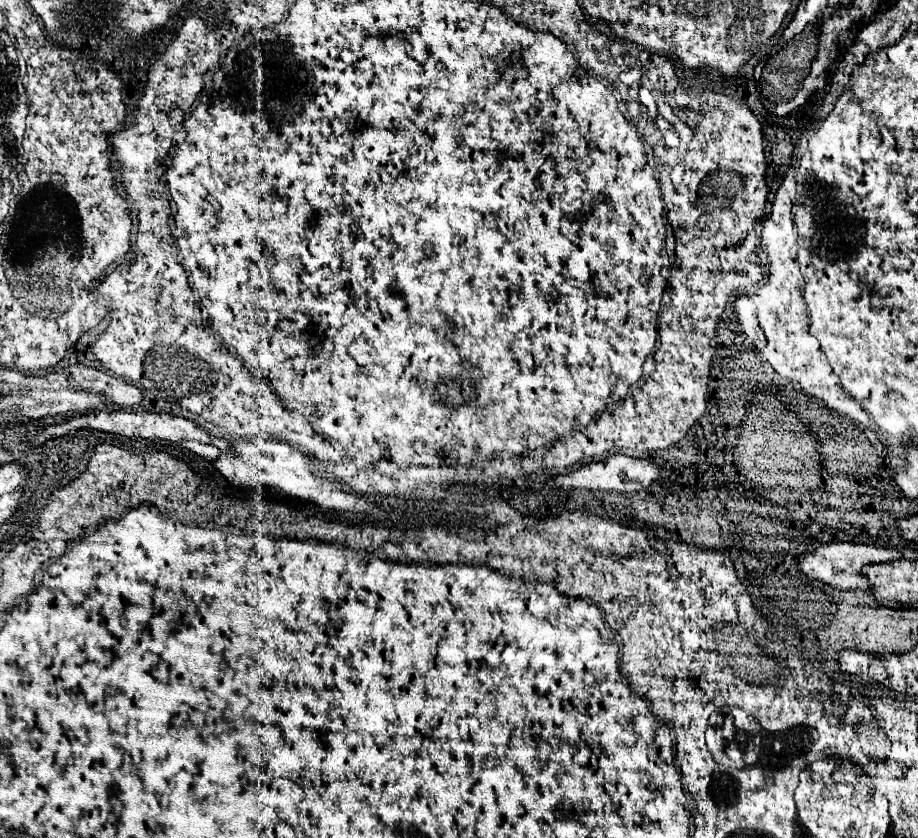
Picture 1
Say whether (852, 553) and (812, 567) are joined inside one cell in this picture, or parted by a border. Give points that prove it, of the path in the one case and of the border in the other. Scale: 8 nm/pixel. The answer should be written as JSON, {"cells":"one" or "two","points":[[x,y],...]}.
{"cells":"one","points":[[819,553]]}

